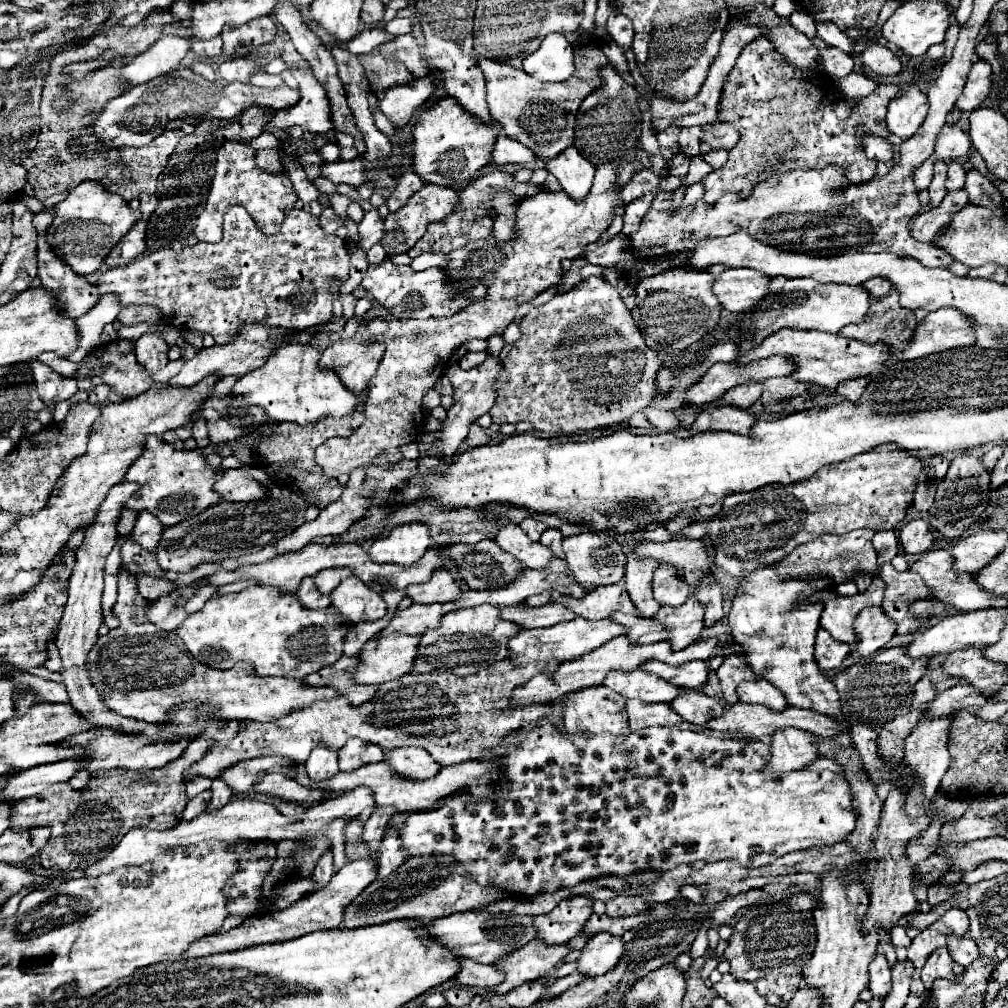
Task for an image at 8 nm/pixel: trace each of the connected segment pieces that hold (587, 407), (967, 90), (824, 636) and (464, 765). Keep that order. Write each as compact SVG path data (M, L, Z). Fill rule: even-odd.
M589 276L551 302L531 308L521 320L521 330L523 338L513 344L513 350L503 360L505 372L497 380L497 398L489 410L495 424L529 422L539 432L577 434L619 424L651 404L655 374L661 362L657 354L647 348L621 296L615 296L615 288L605 280Z
M981 60L981 62L973 64L973 68L967 76L967 84L965 84L961 96L957 98L955 106L961 112L973 112L987 98L989 90L991 90L991 66Z
M819 628L817 640L815 640L815 660L821 670L835 670L843 664L847 654L851 652L851 646L845 642L837 642L831 638L829 632Z
M469 760L469 762L461 762L461 764L453 764L453 766L443 766L437 772L437 776L433 776L433 778L429 778L425 782L413 782L413 780L407 780L403 776L397 776L385 762L363 764L361 768L357 768L353 772L337 772L331 780L321 780L321 782L309 780L303 762L299 762L297 766L293 766L291 774L293 774L293 778L299 784L303 784L307 788L327 790L333 796L351 792L353 788L359 788L359 786L367 786L367 788L371 788L377 806L393 806L393 808L397 808L397 812L429 810L433 806L433 802L437 802L439 798L455 794L455 792L463 792L463 790L467 790L467 792L471 792L475 796L485 796L485 794L491 792L491 784L499 778L499 770L493 764L489 764L489 762L477 762L477 760Z

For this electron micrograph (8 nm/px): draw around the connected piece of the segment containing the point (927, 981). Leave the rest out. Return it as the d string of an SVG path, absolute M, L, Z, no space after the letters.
M937 948L937 952L933 952L923 970L921 970L921 980L925 984L925 988L929 990L933 986L935 978L949 978L949 980L957 980L959 974L963 972L963 966L959 966L957 962L953 962L951 954L947 948Z

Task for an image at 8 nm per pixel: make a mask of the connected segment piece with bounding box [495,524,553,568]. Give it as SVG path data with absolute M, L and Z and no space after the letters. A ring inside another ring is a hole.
M505 524L499 528L495 542L509 554L513 554L525 568L545 568L553 558L551 550L533 542L517 524Z

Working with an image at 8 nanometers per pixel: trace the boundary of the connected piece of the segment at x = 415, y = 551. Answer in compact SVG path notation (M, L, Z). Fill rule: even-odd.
M419 522L395 526L387 538L377 538L369 548L369 556L377 564L415 564L429 548L429 528Z

